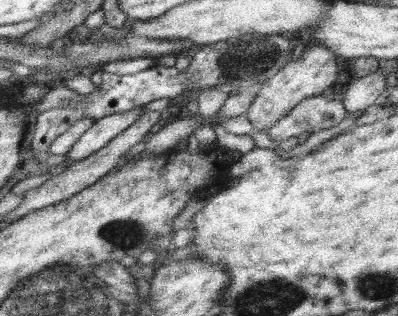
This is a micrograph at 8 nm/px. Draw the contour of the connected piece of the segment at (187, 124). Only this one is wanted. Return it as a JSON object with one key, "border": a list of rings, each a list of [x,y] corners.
{"border":[[[219,112],[213,116],[188,116],[171,120],[167,125],[161,126],[160,130],[153,136],[150,136],[143,150],[145,155],[162,154],[170,149],[177,148],[177,143],[185,137],[193,134],[194,130],[200,125],[207,125],[212,128],[214,124],[220,124],[225,116],[221,116]]]}

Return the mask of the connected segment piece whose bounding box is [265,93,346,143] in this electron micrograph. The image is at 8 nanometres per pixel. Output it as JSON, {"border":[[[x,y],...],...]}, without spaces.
{"border":[[[323,93],[317,94],[295,104],[283,118],[265,128],[265,134],[279,143],[289,137],[297,137],[301,132],[311,134],[323,128],[331,128],[345,117],[341,100],[329,98]]]}

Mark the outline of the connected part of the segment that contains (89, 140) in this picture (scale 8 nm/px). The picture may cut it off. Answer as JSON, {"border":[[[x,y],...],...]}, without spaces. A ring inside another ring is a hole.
{"border":[[[138,107],[127,112],[106,116],[94,122],[72,146],[67,153],[69,162],[60,169],[68,164],[90,158],[98,151],[106,148],[111,143],[111,140],[117,139],[121,132],[125,132],[131,124],[135,124],[137,118],[142,116],[141,114],[143,115],[143,107]]]}

